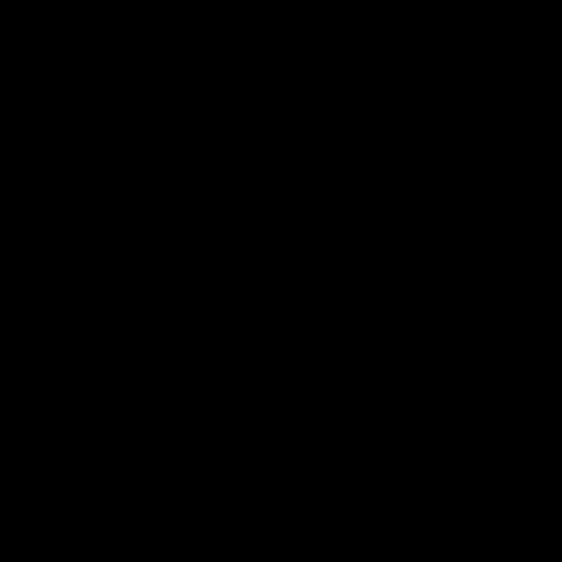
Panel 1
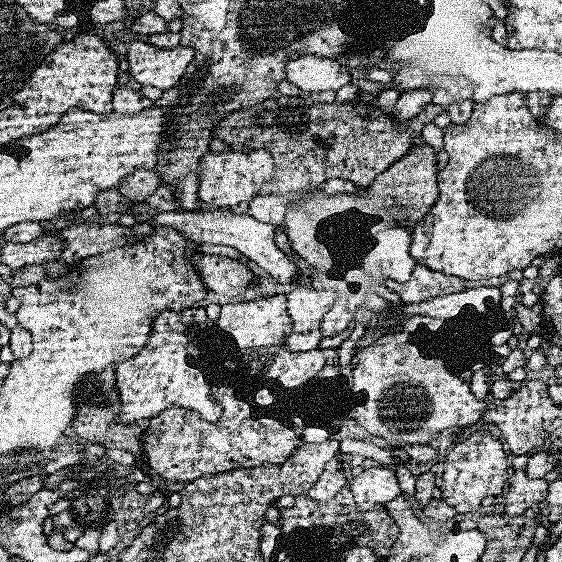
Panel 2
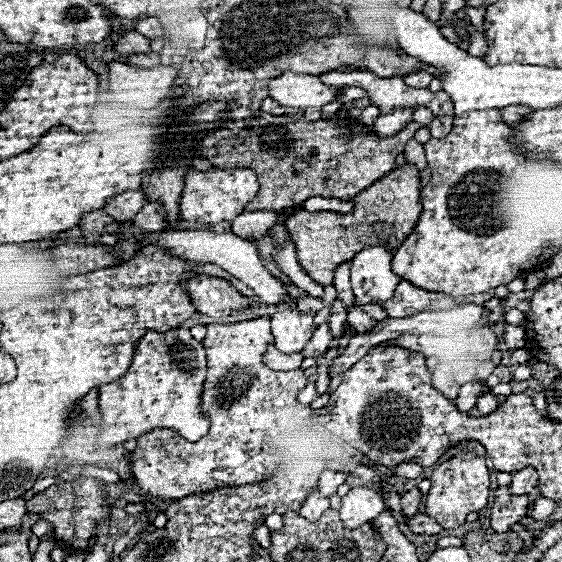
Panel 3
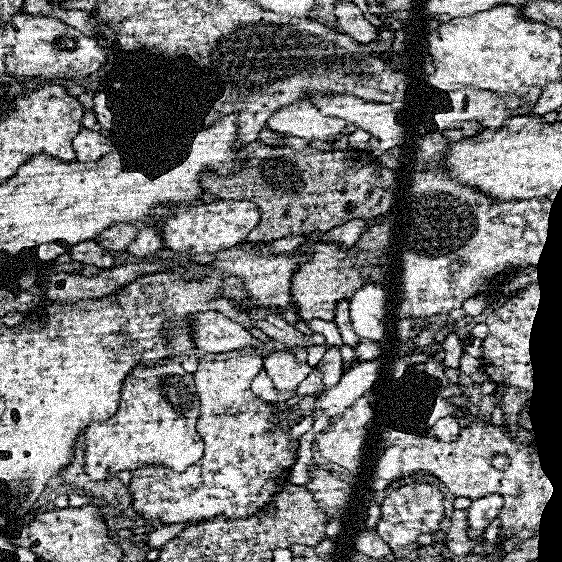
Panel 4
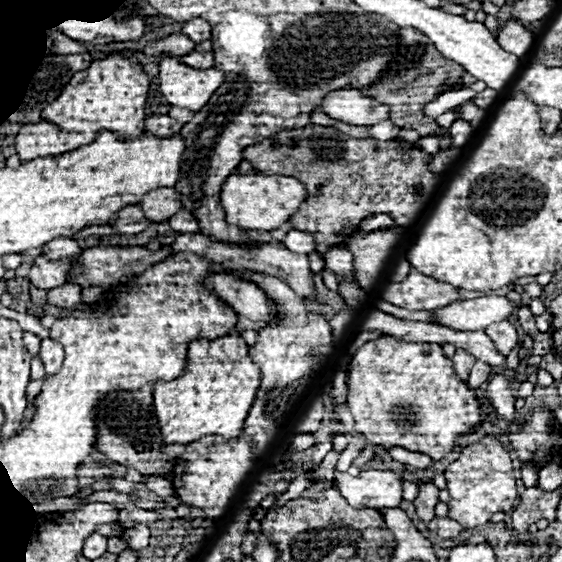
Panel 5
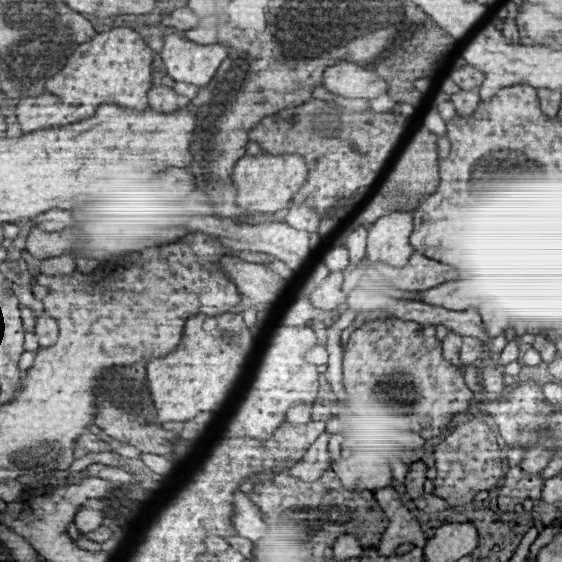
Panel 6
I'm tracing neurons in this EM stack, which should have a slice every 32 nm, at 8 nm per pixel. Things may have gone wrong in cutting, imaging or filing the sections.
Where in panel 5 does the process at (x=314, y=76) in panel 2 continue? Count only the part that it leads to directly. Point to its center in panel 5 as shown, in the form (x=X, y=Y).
(x=348, y=106)

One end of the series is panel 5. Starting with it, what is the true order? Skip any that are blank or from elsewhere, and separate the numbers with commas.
5, 6, 2, 3, 4

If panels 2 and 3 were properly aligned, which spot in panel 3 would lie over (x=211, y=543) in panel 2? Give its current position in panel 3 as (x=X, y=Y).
(x=197, y=561)

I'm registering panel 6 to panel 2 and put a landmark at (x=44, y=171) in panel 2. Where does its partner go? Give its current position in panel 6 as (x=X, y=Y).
(x=74, y=162)

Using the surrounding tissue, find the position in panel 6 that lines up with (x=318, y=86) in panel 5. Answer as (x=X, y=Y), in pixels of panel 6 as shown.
(x=315, y=61)

